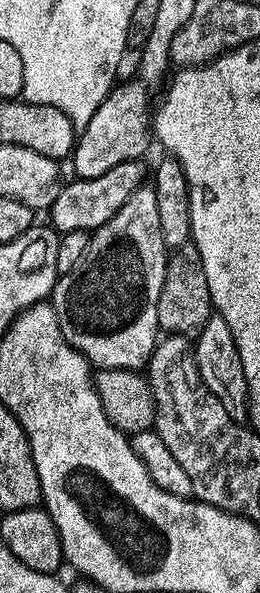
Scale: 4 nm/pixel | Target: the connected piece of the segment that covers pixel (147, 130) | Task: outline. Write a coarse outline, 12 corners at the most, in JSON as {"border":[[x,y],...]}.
{"border":[[144,82],[117,85],[83,127],[76,174],[102,176],[154,142]]}

